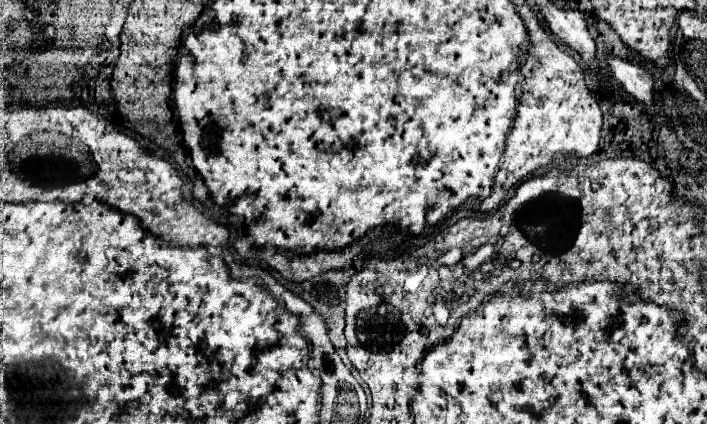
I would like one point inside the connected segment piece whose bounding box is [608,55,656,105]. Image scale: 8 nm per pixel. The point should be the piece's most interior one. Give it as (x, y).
(638, 82)

